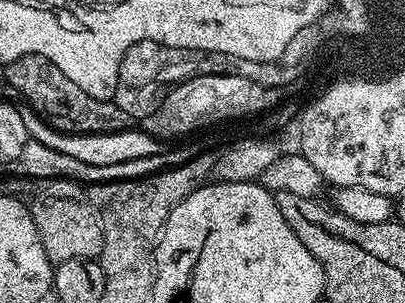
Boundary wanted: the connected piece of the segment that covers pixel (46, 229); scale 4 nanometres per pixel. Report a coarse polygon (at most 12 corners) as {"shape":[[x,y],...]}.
{"shape":[[46,182],[31,216],[52,264],[98,259],[103,217],[84,184]]}

